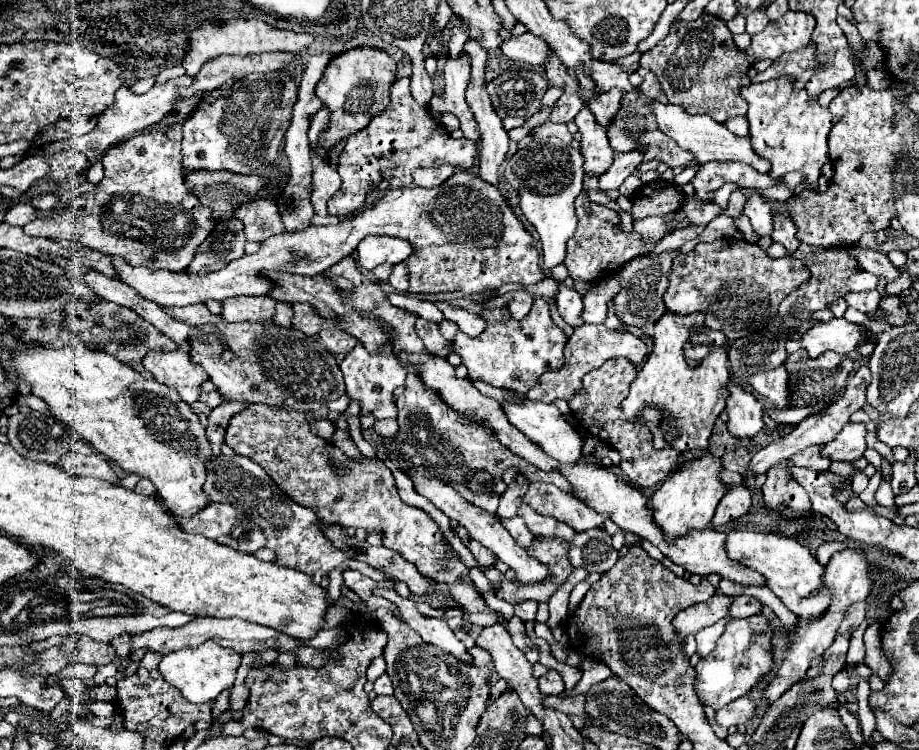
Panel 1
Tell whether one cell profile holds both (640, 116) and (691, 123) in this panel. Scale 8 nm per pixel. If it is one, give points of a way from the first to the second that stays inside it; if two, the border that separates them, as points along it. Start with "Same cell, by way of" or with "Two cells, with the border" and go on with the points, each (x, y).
Two cells, with the border (668, 103), (662, 104), (661, 101), (651, 100), (647, 104), (647, 108), (655, 116), (659, 130), (674, 141)

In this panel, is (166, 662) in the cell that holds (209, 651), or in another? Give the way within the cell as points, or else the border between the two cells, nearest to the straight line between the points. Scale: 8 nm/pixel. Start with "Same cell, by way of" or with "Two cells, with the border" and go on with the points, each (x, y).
Same cell, by way of (170, 662)

